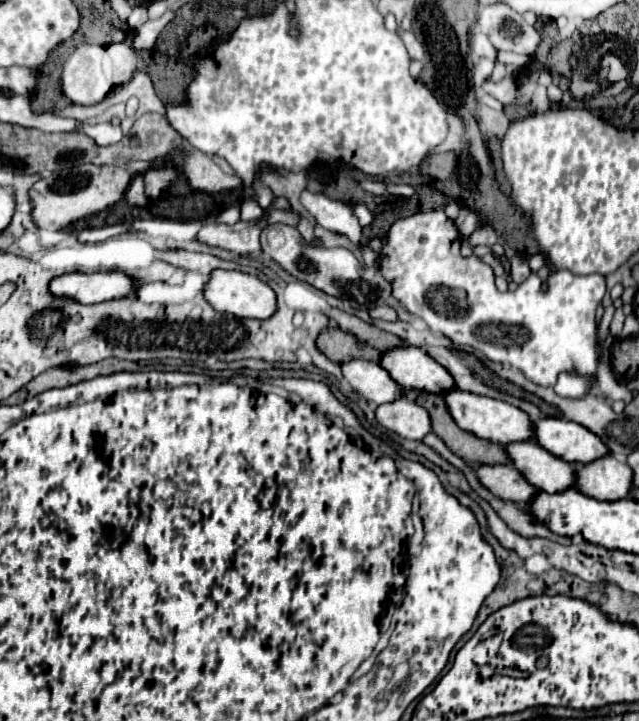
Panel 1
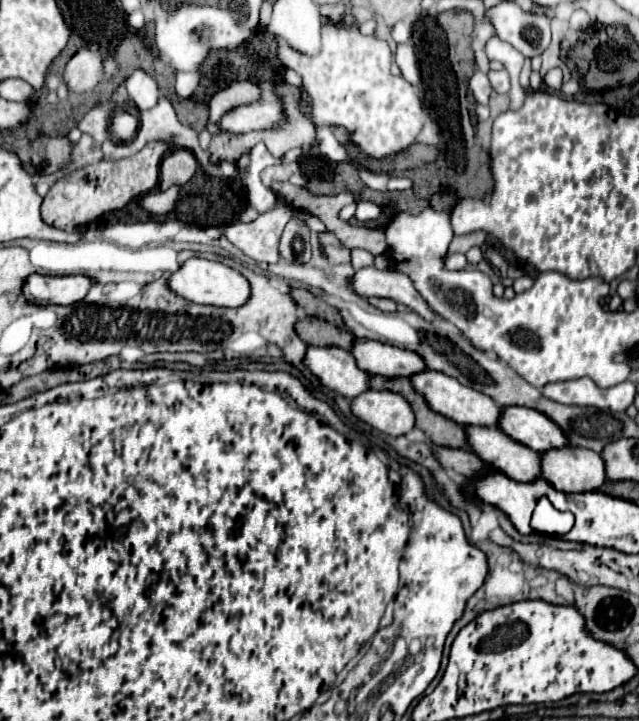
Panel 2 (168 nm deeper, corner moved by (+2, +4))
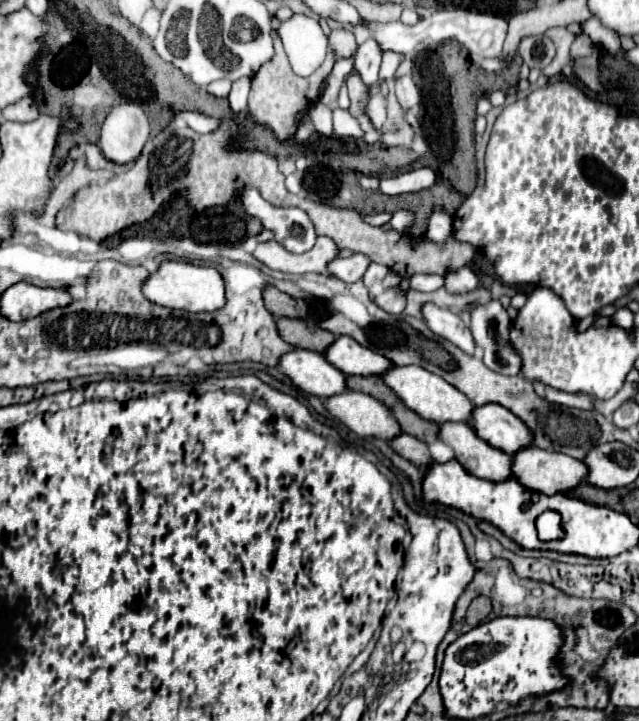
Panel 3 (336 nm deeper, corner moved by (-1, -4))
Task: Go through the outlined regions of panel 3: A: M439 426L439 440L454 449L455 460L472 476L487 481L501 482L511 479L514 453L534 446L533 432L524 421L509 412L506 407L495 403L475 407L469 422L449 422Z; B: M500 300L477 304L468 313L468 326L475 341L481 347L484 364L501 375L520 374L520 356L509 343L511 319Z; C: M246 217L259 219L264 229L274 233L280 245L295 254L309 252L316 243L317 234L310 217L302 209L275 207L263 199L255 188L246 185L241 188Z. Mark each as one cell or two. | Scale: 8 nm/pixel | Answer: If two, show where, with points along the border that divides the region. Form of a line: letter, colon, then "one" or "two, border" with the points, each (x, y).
A: two, border (470, 421), (473, 430), (479, 436), (493, 446), (513, 455)
B: one
C: one

